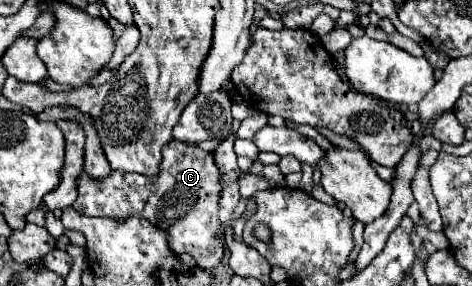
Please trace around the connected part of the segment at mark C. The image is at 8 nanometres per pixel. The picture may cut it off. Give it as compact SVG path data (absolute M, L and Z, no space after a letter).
M174 139L162 151L160 173L154 177L112 171L104 183L88 179L86 173L78 181L78 199L74 209L88 217L100 215L138 215L146 217L168 233L170 247L176 253L194 257L200 269L214 269L222 263L226 253L226 241L218 235L220 229L220 197L222 197L222 175L216 165L214 153L202 151L198 145L180 143Z

